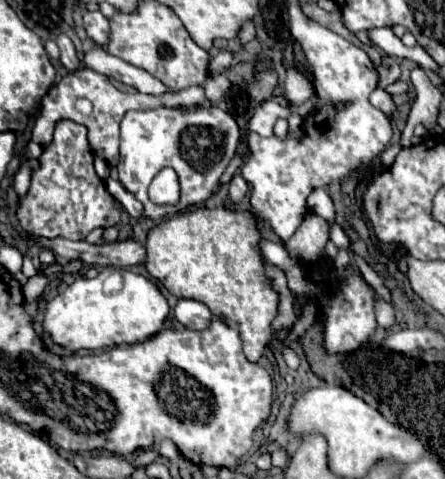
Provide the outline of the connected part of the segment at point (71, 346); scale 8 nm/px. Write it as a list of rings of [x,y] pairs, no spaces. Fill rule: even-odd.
[[[103,268],[97,278],[89,280],[89,278],[81,276],[71,286],[67,286],[65,292],[57,294],[55,298],[51,298],[47,302],[45,314],[43,314],[43,330],[51,336],[51,340],[55,344],[63,346],[65,350],[71,350],[71,352],[103,350],[103,348],[125,344],[127,340],[131,340],[135,344],[135,342],[143,342],[143,340],[151,338],[155,332],[161,330],[167,314],[169,314],[169,304],[163,298],[163,294],[159,292],[159,288],[149,278],[145,278],[141,274],[133,274],[129,270]]]

